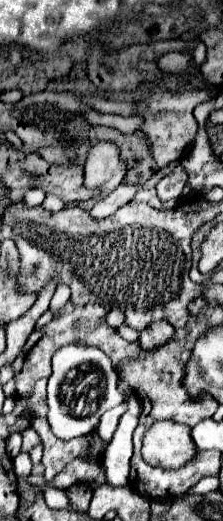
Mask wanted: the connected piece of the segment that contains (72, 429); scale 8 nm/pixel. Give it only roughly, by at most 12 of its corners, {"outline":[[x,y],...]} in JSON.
{"outline":[[64,345],[52,357],[48,423],[90,433],[124,399],[110,359]]}

